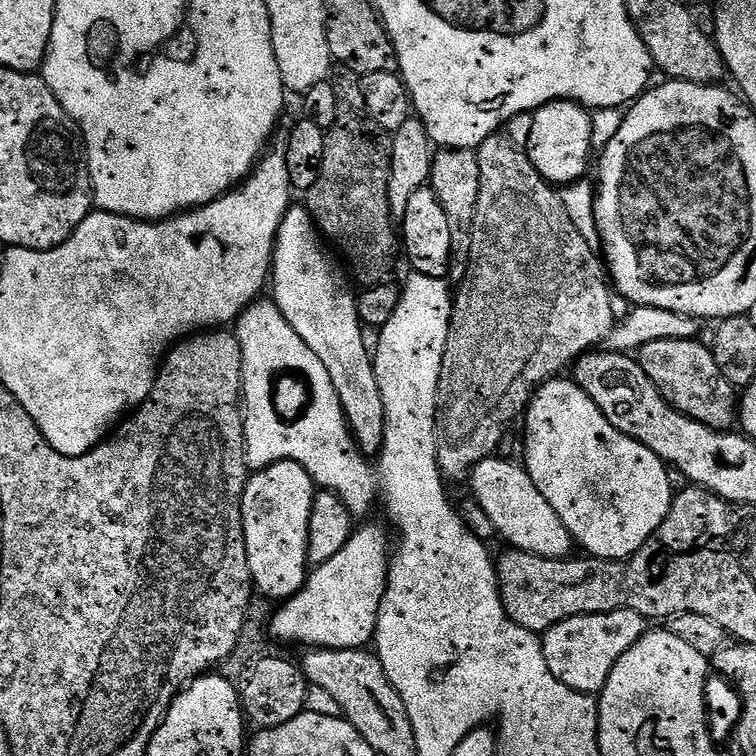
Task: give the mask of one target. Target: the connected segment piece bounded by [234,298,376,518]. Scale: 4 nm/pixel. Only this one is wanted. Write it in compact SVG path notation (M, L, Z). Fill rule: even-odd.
M261 298L251 304L235 321L234 334L242 350L242 408L244 413L244 456L248 459L249 469L268 468L283 460L298 462L310 474L317 489L332 492L352 511L353 517L360 518L372 508L376 500L376 476L367 459L362 455L352 438L347 420L344 419L344 407L326 374L326 366L294 334L294 326L282 318L275 302Z

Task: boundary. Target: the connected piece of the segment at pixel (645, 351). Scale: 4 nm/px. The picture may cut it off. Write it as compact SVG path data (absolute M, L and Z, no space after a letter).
M699 339L652 341L638 351L640 368L671 408L715 432L727 432L738 420L738 392L722 376L709 345Z

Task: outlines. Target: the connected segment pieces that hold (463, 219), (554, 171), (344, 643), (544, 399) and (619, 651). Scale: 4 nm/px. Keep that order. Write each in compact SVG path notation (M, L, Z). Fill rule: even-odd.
M445 148L437 151L432 158L432 179L430 186L442 202L442 210L450 225L450 246L452 247L453 281L464 279L470 258L470 246L474 234L474 214L478 214L478 190L480 189L480 167L475 151L467 148Z
M555 100L537 109L532 116L533 129L530 130L526 151L535 169L554 186L567 186L583 179L593 151L589 111L569 100Z
M376 524L365 528L357 527L350 542L342 546L342 551L334 554L330 562L315 565L309 571L303 586L290 599L283 601L275 609L270 625L273 637L285 640L288 644L305 644L305 649L313 648L355 648L363 649L373 643L378 622L378 610L382 606L384 591L388 585L388 565L390 563L390 544L388 536Z
M575 379L547 380L528 403L524 424L524 460L522 467L538 486L542 498L554 506L554 514L562 518L573 541L585 548L589 557L598 560L627 560L656 533L666 518L674 499L674 487L664 461L642 442L622 434L598 410L598 406L582 390Z
M634 610L566 618L549 632L543 633L546 666L550 666L550 674L554 674L558 682L570 686L574 691L598 694L606 686L610 672L622 654L641 640L645 631L646 617L634 614Z

